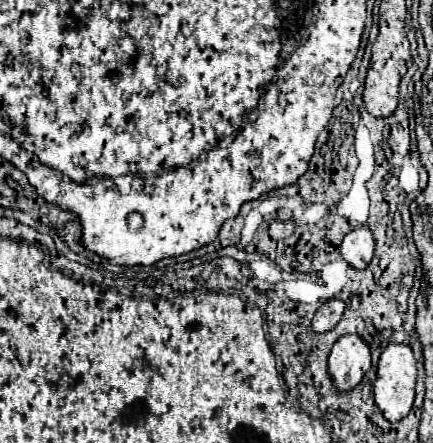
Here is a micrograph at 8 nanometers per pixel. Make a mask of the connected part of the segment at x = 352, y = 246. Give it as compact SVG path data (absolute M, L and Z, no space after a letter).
M359 226L353 228L345 238L343 238L343 258L347 260L347 264L351 264L353 268L365 268L371 258L373 258L373 250L375 250L375 240L371 234L371 228Z

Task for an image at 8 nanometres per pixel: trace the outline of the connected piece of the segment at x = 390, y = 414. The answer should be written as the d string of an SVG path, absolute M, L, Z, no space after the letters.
M389 344L377 364L377 380L373 384L373 394L375 394L375 404L383 412L383 416L389 422L399 422L405 418L415 400L415 380L417 380L417 360L413 356L411 346L407 344Z

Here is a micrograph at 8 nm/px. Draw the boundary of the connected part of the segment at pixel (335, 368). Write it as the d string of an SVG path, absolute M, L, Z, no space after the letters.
M359 334L341 336L329 354L329 374L339 390L355 388L371 368L371 350Z

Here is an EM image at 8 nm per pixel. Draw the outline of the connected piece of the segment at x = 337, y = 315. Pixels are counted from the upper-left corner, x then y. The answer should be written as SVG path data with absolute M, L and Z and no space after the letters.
M331 298L327 300L313 316L313 330L315 332L327 332L337 326L345 312L345 302L341 298Z

